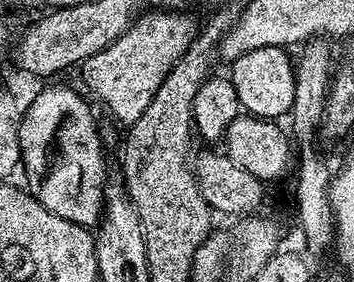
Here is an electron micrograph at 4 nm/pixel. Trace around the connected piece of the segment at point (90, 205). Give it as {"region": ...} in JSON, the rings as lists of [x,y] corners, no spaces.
{"region":[[[45,84],[41,91],[34,96],[29,102],[29,107],[25,106],[21,115],[21,123],[19,124],[19,148],[21,149],[21,163],[23,172],[29,177],[27,189],[35,200],[39,200],[39,204],[43,204],[43,208],[47,208],[47,212],[55,212],[55,216],[63,216],[63,220],[71,220],[71,224],[79,224],[86,228],[93,228],[101,221],[101,211],[105,208],[105,187],[107,179],[105,179],[105,150],[101,147],[101,134],[97,131],[97,122],[93,119],[93,110],[72,90],[69,86],[49,86],[53,84]]]}

